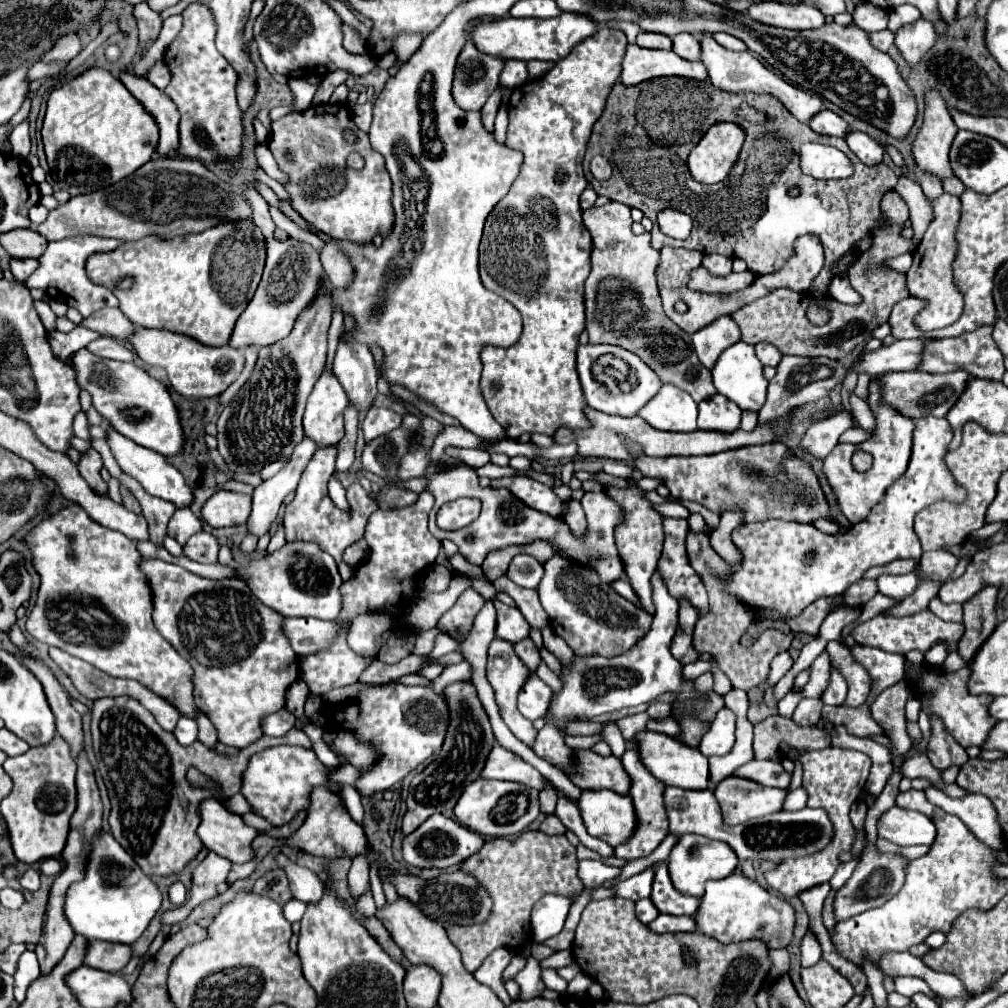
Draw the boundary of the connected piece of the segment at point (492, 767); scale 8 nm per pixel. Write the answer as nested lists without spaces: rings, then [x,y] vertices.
[[[494,744],[494,750],[490,752],[490,758],[486,760],[486,766],[482,770],[482,778],[518,782],[536,790],[544,790],[548,786],[548,780],[534,766],[502,748],[500,744]]]

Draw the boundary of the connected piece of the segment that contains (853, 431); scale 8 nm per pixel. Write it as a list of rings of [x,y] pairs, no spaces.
[[[850,428],[840,436],[840,442],[852,442],[852,444],[860,444],[872,438],[872,432],[866,432],[862,428]]]

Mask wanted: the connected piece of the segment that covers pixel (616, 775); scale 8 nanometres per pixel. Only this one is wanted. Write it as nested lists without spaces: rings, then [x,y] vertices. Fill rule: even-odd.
[[[576,750],[574,762],[578,762],[578,766],[574,766],[574,774],[570,774],[570,780],[582,790],[608,788],[622,796],[630,794],[632,780],[620,758],[602,758],[592,750]]]

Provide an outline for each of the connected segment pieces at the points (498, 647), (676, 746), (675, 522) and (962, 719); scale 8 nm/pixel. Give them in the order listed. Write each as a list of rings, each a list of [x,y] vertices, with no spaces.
[[[494,638],[492,644],[490,644],[490,650],[488,650],[488,680],[490,680],[492,688],[494,688],[496,704],[500,708],[500,716],[504,718],[506,726],[512,730],[512,734],[518,740],[522,740],[526,746],[532,746],[534,740],[536,740],[538,730],[534,728],[534,724],[530,720],[522,718],[522,714],[516,708],[516,696],[518,696],[518,690],[522,688],[522,684],[526,682],[526,678],[528,678],[528,668],[514,654],[514,644],[510,644],[506,640],[500,640],[500,638]]]
[[[648,730],[638,732],[632,742],[638,748],[638,756],[640,756],[640,762],[644,764],[644,768],[654,778],[658,778],[662,784],[678,786],[678,788],[692,788],[692,790],[708,788],[708,758],[700,750],[682,746],[672,736],[648,732]]]
[[[678,518],[664,520],[666,538],[658,570],[662,570],[662,578],[666,578],[666,586],[670,586],[670,594],[674,594],[674,598],[688,598],[698,608],[698,612],[704,614],[708,610],[708,596],[698,574],[688,562],[686,534],[688,534],[686,520]]]
[[[922,664],[918,668],[918,696],[922,700],[922,710],[928,716],[938,716],[944,722],[944,728],[952,734],[952,738],[962,746],[982,746],[982,742],[986,740],[986,734],[990,732],[990,726],[994,726],[994,718],[988,716],[988,706],[992,702],[992,696],[988,694],[980,694],[980,696],[972,696],[966,690],[966,678],[968,678],[970,670],[962,668],[958,672],[946,674],[942,666],[930,666],[930,664]]]

